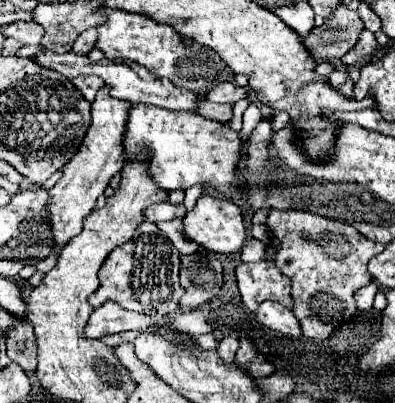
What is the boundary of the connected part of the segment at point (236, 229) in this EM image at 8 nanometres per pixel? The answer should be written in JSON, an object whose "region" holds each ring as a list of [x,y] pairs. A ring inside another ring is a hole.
{"region":[[[204,194],[200,196],[196,202],[196,206],[186,212],[184,216],[184,230],[186,234],[198,242],[200,246],[204,246],[206,250],[212,252],[220,252],[220,254],[230,254],[242,248],[244,240],[246,240],[246,228],[242,222],[242,212],[240,208],[231,200],[214,196],[214,194]]]}

